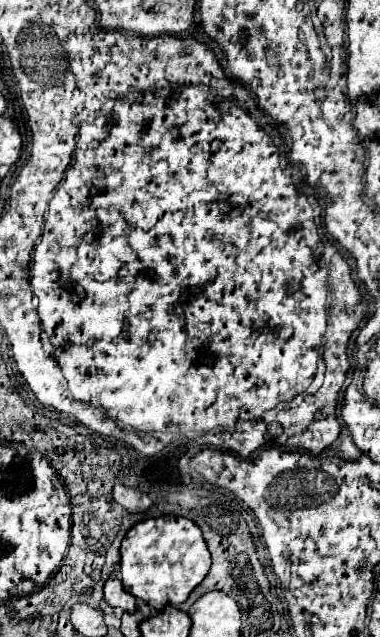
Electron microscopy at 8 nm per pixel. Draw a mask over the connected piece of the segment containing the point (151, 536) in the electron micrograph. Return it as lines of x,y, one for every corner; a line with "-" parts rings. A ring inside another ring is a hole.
172,514
146,518
134,524
122,540
120,554
124,588
156,610
164,608
166,602
174,606
182,604
210,570
210,552
198,524

